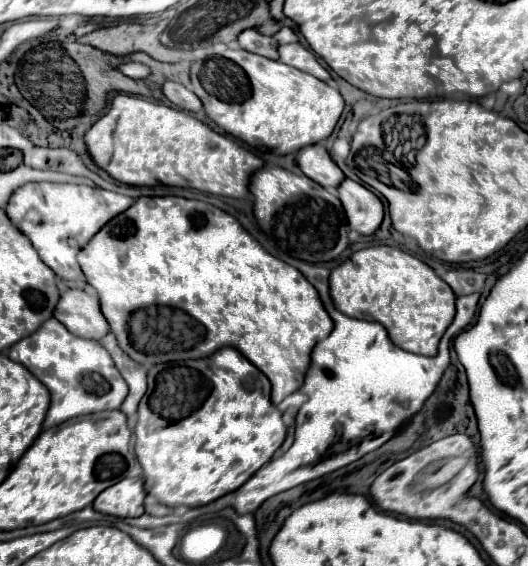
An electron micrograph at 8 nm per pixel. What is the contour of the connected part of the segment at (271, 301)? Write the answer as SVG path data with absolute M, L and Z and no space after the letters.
M177 196L137 198L133 206L111 218L87 242L77 262L99 294L101 314L109 330L131 360L149 366L197 360L211 356L221 346L231 346L269 378L275 406L299 390L311 362L311 346L331 332L331 318L305 276L265 252L231 214L201 200Z

